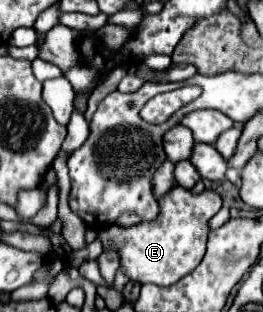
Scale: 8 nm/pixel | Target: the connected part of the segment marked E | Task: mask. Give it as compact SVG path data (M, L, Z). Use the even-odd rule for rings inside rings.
M181 186L171 188L165 196L159 198L161 216L153 220L153 224L137 224L129 228L121 228L117 224L99 232L103 240L103 248L117 248L121 252L121 270L135 282L145 284L153 282L157 286L175 284L185 274L193 272L193 268L203 260L209 220L223 206L221 196L213 190L203 190L201 194L193 194Z

